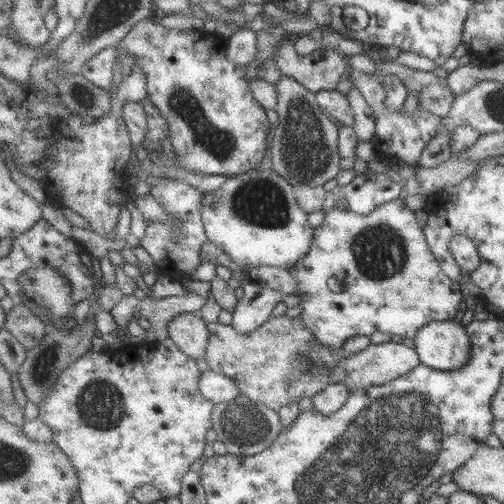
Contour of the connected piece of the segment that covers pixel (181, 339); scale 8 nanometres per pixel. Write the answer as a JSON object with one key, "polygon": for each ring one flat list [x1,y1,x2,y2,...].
{"polygon":[[198,313,174,315,168,323,169,337,176,346,194,360,206,358,206,345,209,339,207,322]]}

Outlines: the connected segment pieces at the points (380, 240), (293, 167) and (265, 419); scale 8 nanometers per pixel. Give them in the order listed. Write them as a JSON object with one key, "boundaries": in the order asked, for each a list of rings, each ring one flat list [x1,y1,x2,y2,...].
{"boundaries":[[[399,197,377,206,372,213,360,215,351,212,349,209,342,210,334,208,324,214,324,222,313,231,313,239,308,254,299,260,289,271,298,281,298,288,294,295,300,296,302,302,298,305,302,309,301,316,298,318,304,321,304,324,312,331,312,334,327,347,340,348,353,336,365,334,370,336,374,332,384,332,389,335,401,336,404,338,414,338,416,333,425,324,432,321,452,320,458,312,460,305,464,302,462,298,460,283,446,276,440,268,434,253,430,250,425,235,423,234,423,225,416,220,415,212,406,206,406,203]],[[280,76,275,88,279,125,271,130,271,168,294,187,303,184,323,186,340,172,339,125,320,109,315,93,294,78]],[[238,395,234,400,216,404,212,411,213,429,217,438,226,444,230,454,252,456,268,448,282,432,278,412,260,402,252,402,247,396]]]}

